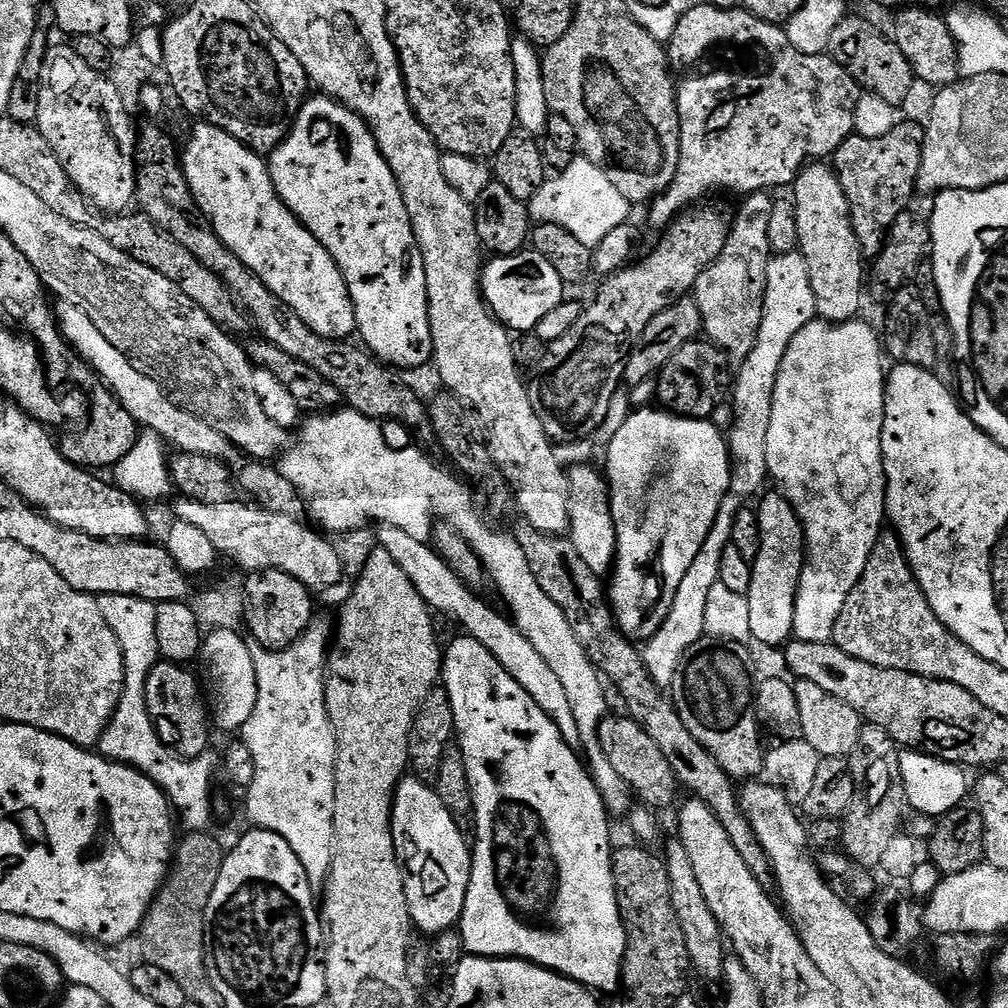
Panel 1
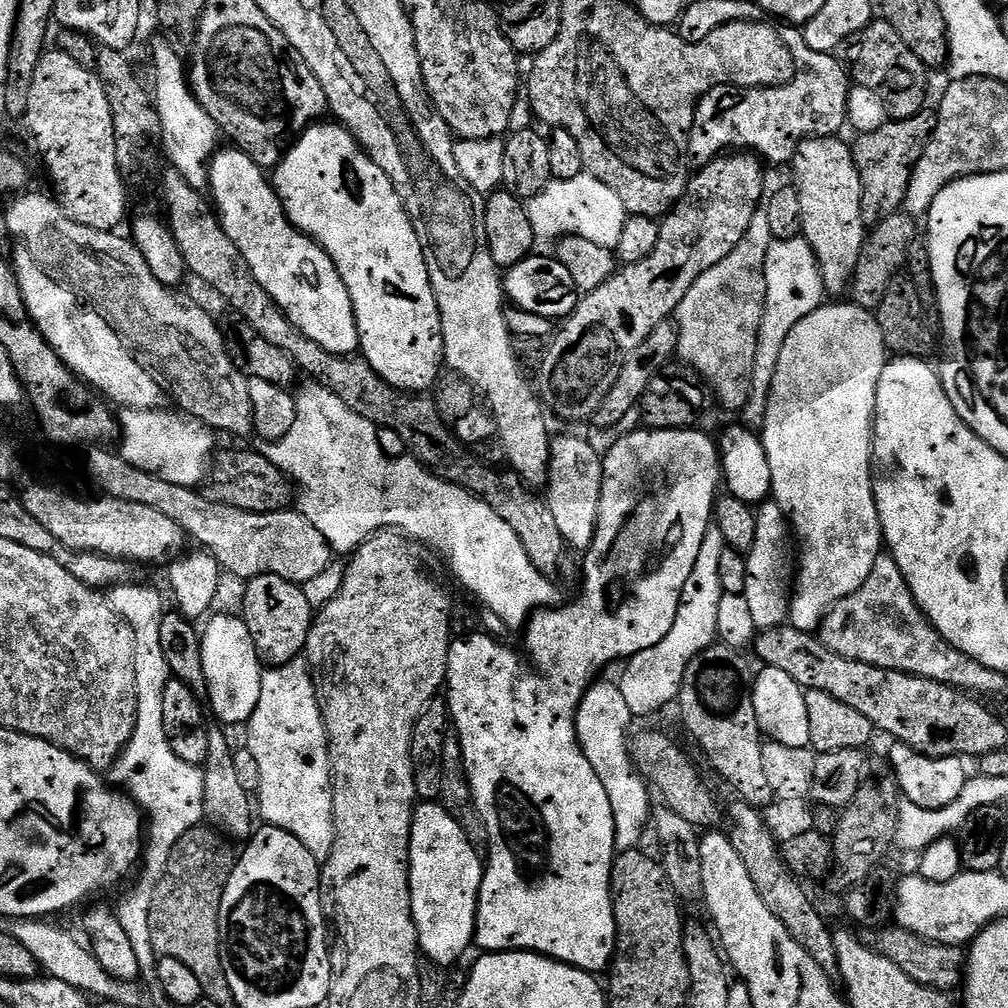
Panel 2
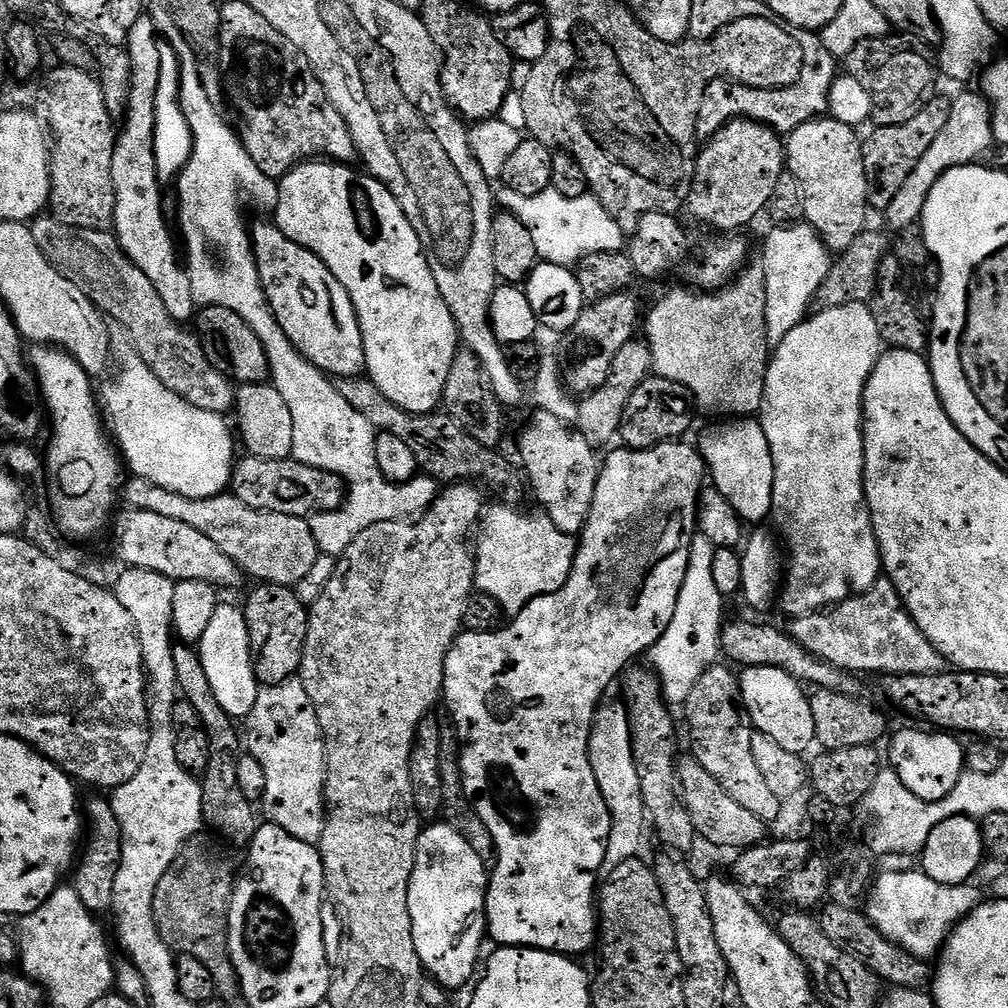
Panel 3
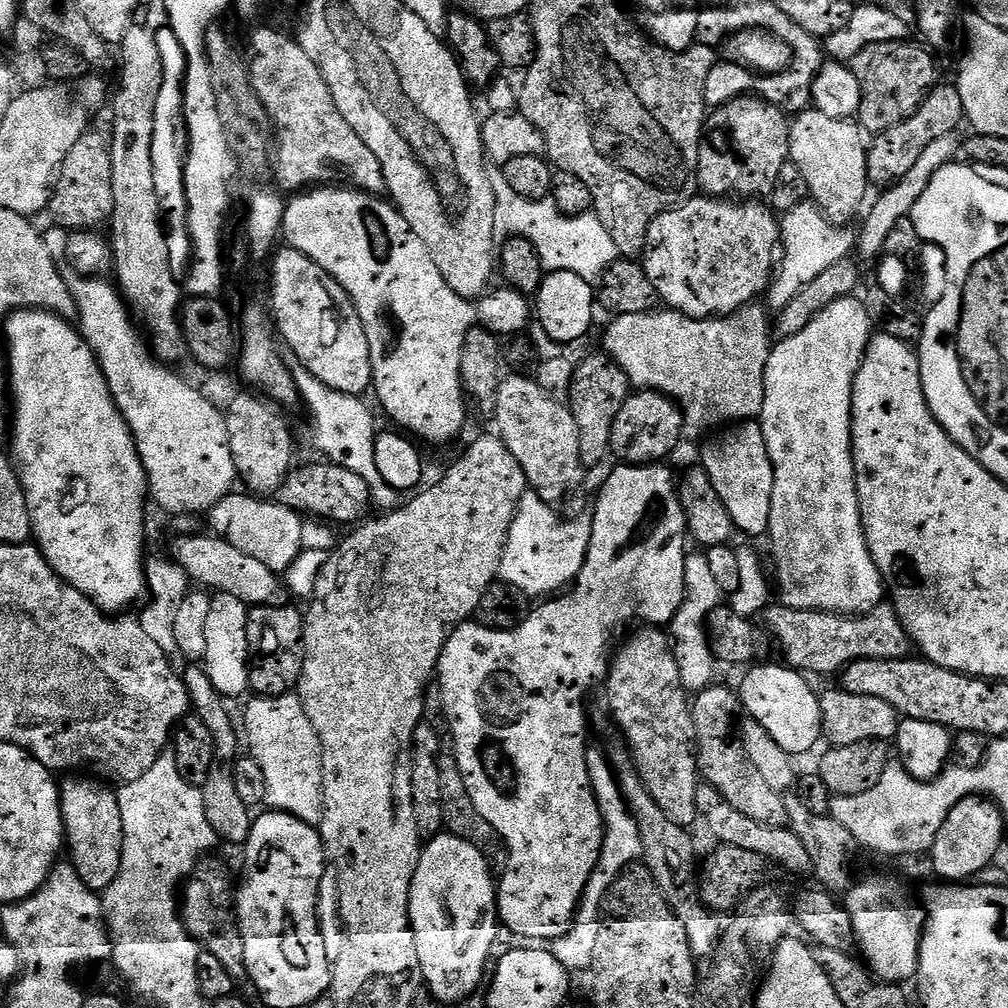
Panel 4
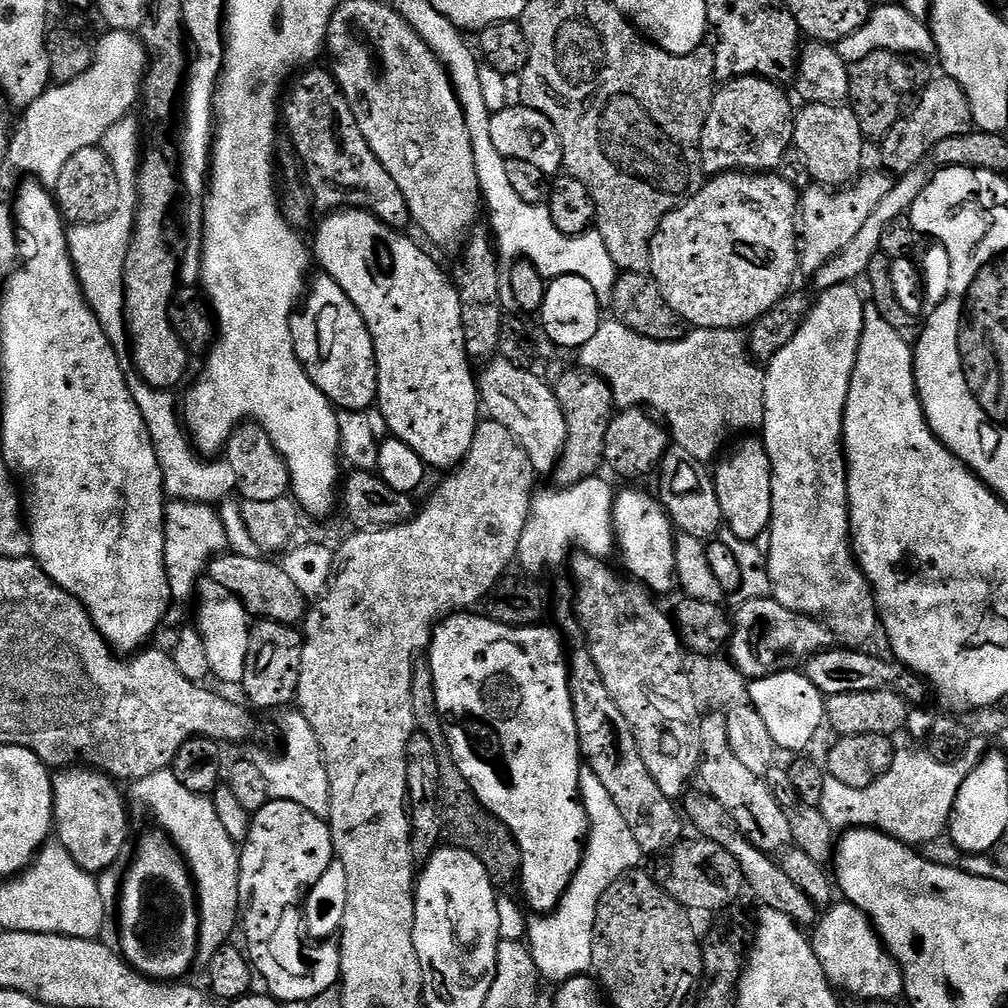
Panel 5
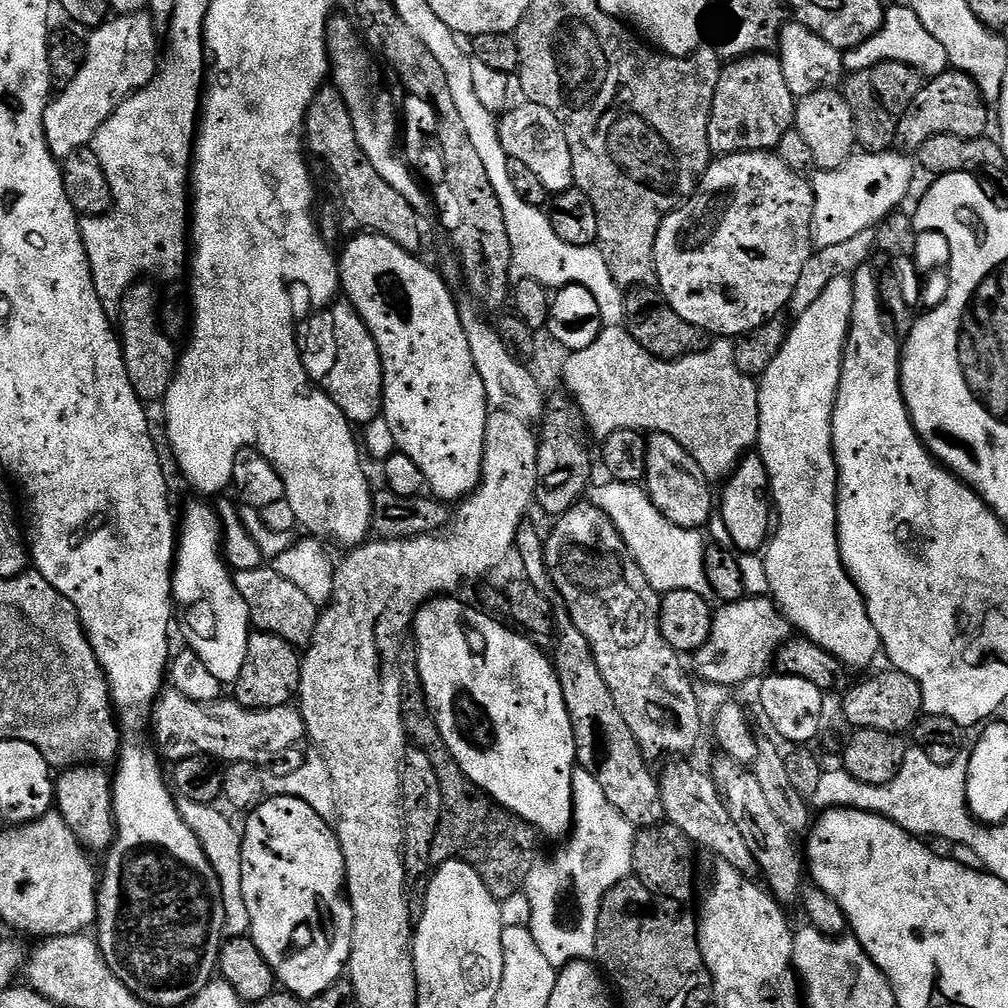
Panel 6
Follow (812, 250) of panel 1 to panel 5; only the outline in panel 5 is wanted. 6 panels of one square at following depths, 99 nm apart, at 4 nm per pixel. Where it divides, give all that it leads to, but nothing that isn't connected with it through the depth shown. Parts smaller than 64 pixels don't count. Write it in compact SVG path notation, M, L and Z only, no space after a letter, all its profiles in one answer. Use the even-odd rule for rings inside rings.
M805 103L801 108L801 112L799 109L795 113L792 143L800 151L802 158L806 158L806 166L810 166L813 181L829 190L839 190L853 183L861 175L860 167L864 164L866 147L862 126L858 126L854 110L843 103Z

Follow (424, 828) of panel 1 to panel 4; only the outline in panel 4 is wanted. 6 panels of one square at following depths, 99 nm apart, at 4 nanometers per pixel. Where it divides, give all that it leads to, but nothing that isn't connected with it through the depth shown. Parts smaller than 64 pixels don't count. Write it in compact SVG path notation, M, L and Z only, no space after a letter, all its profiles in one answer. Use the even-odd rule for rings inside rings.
M443 835L423 845L410 886L408 917L427 991L445 1006L452 1006L474 995L483 980L485 983L484 967L498 929L498 884L480 849L457 836Z

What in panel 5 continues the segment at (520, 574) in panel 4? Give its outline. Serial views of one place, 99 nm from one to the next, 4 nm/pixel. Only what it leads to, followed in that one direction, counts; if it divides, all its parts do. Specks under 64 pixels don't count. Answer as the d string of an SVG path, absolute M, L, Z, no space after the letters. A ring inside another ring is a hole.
M595 475L569 488L551 490L552 492L543 492L543 490L540 490L533 495L532 513L528 516L526 526L522 530L518 553L518 564L521 564L528 571L525 573L536 574L532 572L540 572L543 568L558 567L564 559L564 563L569 559L570 553L577 546L583 549L583 551L589 552L592 556L608 558L611 552L613 555L614 529L612 527L612 501L614 499L614 488L611 488L606 481L600 479L599 475Z

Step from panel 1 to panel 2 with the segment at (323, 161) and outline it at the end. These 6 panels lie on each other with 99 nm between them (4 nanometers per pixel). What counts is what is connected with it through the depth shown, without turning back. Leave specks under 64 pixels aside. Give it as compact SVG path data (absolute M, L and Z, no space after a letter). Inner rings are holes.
M328 123L309 124L299 133L300 141L298 136L271 173L272 186L278 198L284 201L284 213L289 222L301 234L316 241L334 262L352 299L360 335L359 351L364 361L383 380L390 382L392 388L413 394L427 393L441 379L440 368L445 367L444 339L438 302L434 298L420 239L390 178L386 178L382 169L365 154L343 124Z

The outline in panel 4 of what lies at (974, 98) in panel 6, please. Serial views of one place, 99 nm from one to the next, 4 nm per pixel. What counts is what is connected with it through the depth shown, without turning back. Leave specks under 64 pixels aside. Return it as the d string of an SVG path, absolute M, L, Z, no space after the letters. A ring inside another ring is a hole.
M937 83L936 87L918 106L910 118L898 122L898 126L890 126L890 130L879 133L875 137L876 141L868 144L868 183L873 189L883 190L891 188L902 178L906 178L906 173L918 163L918 157L930 142L937 138L953 135L956 127L965 123L964 108L962 106L961 95L956 89L955 83Z

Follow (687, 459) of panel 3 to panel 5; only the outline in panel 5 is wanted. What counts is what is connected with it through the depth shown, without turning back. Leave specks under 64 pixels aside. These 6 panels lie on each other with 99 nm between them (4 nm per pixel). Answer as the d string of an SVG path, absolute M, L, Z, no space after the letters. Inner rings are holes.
M628 486L625 492L617 491L612 501L612 527L614 529L614 544L618 549L618 556L624 559L623 571L627 573L633 581L643 582L649 593L668 592L678 584L676 574L676 538L674 525L663 504L655 495L648 492L639 492L639 487ZM467 611L445 616L432 630L432 643L426 653L426 662L434 674L434 694L440 711L440 724L448 740L454 762L472 787L472 795L487 812L493 812L510 830L510 834L520 847L520 875L518 884L524 887L523 903L533 908L533 913L550 914L564 897L564 891L570 886L574 874L584 857L584 846L588 839L588 815L580 801L580 747L578 746L578 726L574 726L574 706L570 698L568 681L568 657L566 644L555 627L533 626L530 628L511 628L488 619L483 614L469 614Z

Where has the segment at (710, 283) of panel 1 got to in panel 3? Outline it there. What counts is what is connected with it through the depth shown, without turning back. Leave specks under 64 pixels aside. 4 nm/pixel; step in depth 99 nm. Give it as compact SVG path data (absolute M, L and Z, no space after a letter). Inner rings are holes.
M749 263L731 284L707 294L684 288L666 293L649 314L647 311L643 321L642 336L652 355L652 372L682 385L699 411L701 408L704 412L713 412L716 418L755 417L764 404L764 387L770 359L763 263Z

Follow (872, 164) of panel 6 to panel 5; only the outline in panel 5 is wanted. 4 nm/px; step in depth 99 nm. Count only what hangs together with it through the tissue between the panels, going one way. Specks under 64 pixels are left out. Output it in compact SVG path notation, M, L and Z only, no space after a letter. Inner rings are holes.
M872 172L869 176L861 175L855 182L839 190L829 190L823 186L803 189L798 200L798 268L801 273L816 273L826 261L834 258L834 254L842 251L858 235L858 230L862 230L866 218L870 218L870 214L874 214L878 202L882 202L882 198L886 198L886 194L892 189L894 183L891 175L880 172Z

